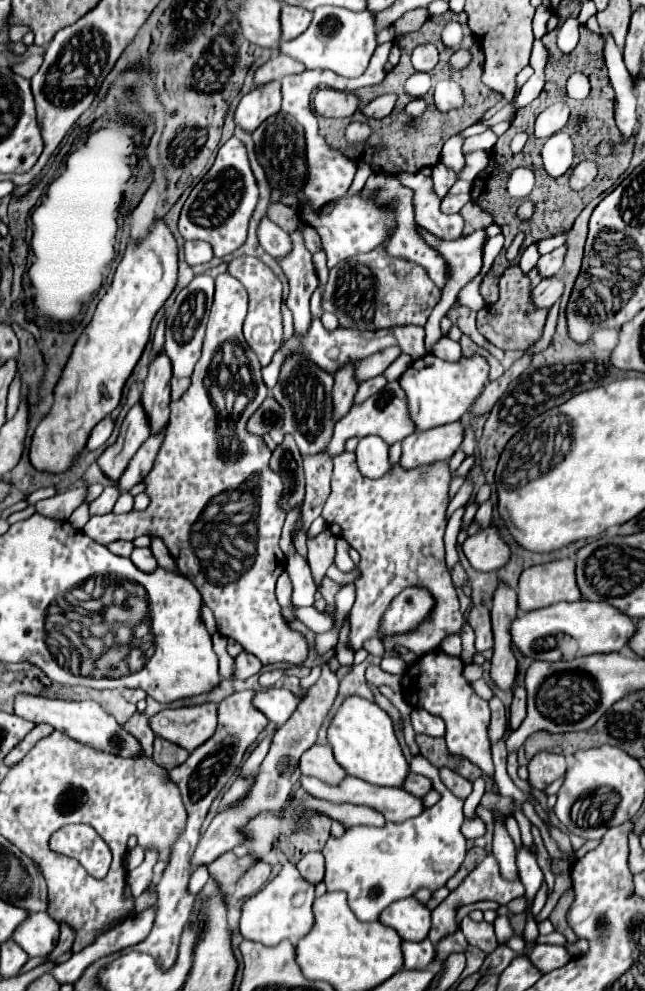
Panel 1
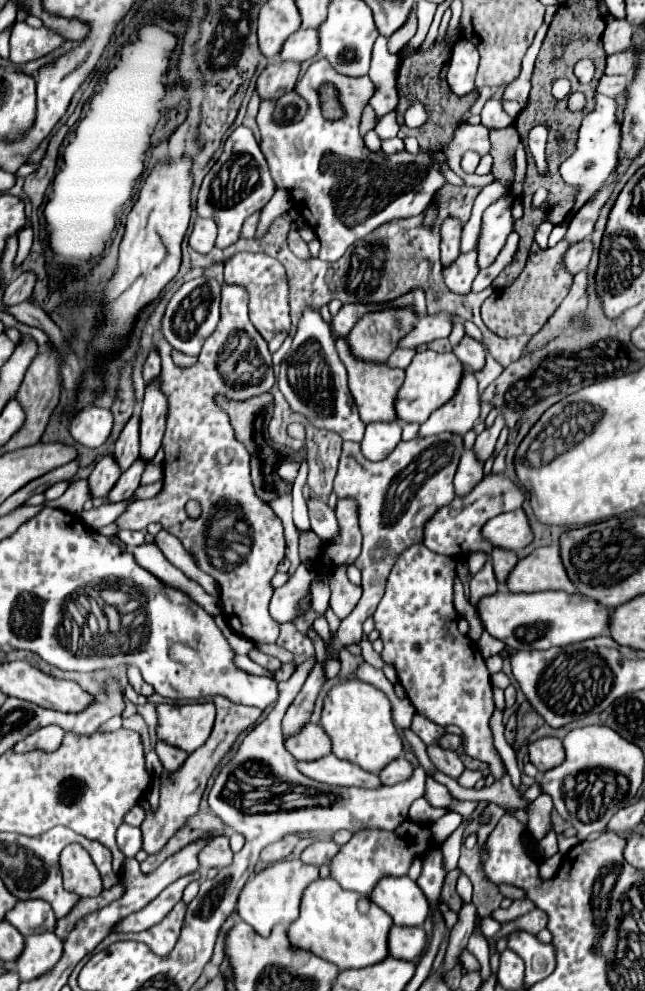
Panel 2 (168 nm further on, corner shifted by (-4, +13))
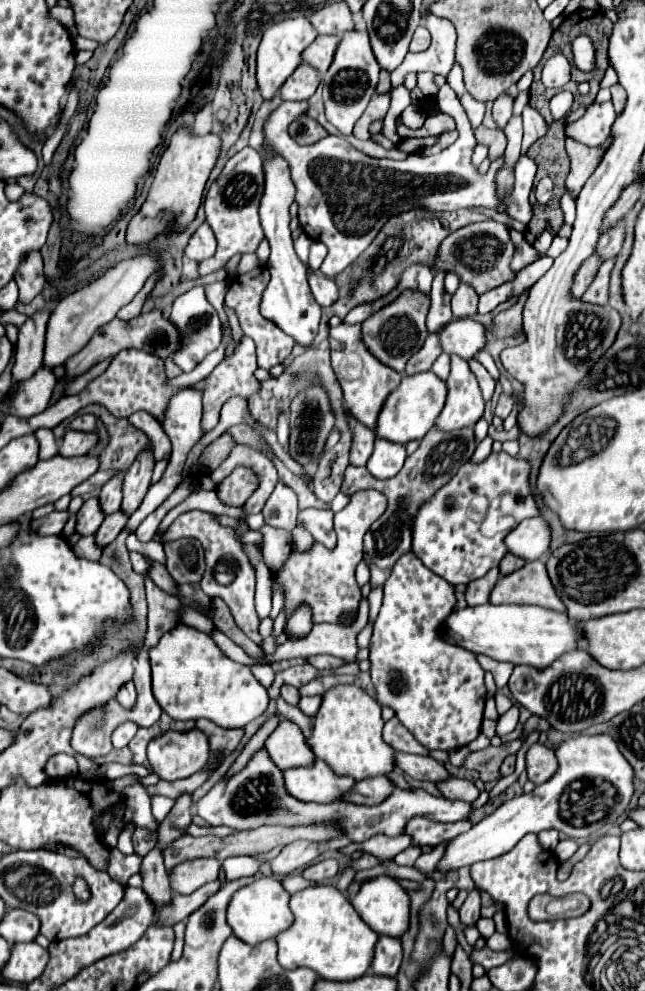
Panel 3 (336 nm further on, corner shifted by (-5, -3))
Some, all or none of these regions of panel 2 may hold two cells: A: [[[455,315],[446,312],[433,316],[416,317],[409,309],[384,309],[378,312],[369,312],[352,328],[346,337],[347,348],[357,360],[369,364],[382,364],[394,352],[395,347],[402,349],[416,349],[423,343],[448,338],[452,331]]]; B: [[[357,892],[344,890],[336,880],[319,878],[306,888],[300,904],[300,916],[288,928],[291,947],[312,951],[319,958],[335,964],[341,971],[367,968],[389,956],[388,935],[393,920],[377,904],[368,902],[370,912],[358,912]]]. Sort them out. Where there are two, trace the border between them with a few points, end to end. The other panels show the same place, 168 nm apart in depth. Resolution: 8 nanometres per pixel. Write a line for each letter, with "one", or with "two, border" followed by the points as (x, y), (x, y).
A: two, border (417, 317), (413, 326), (395, 342), (396, 345)
B: one

